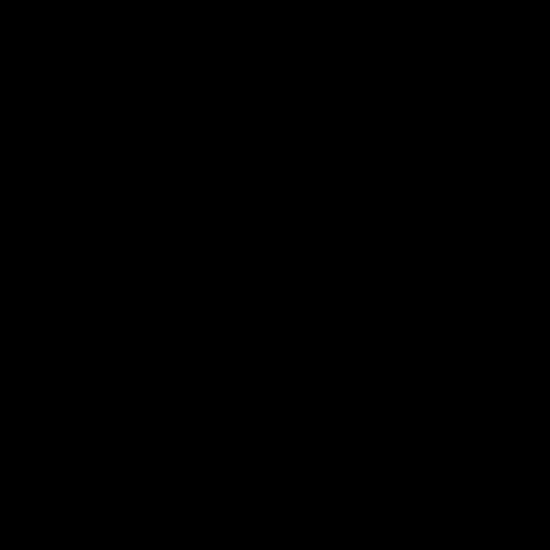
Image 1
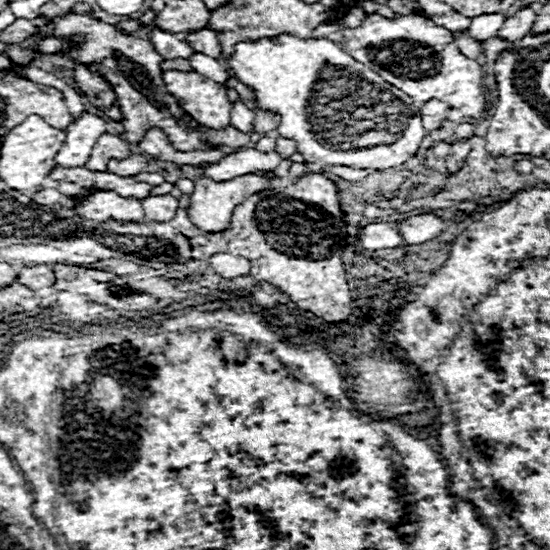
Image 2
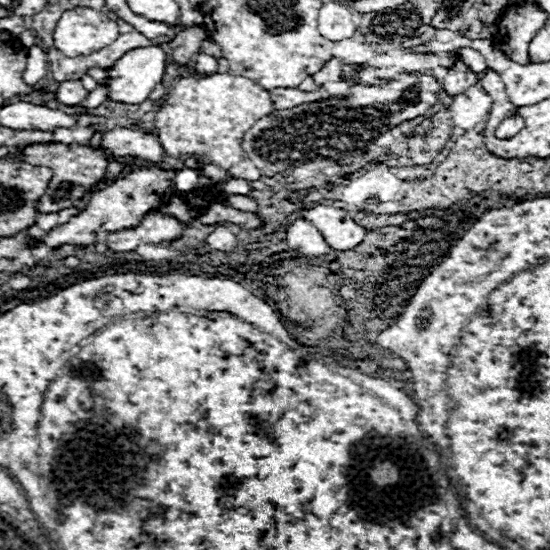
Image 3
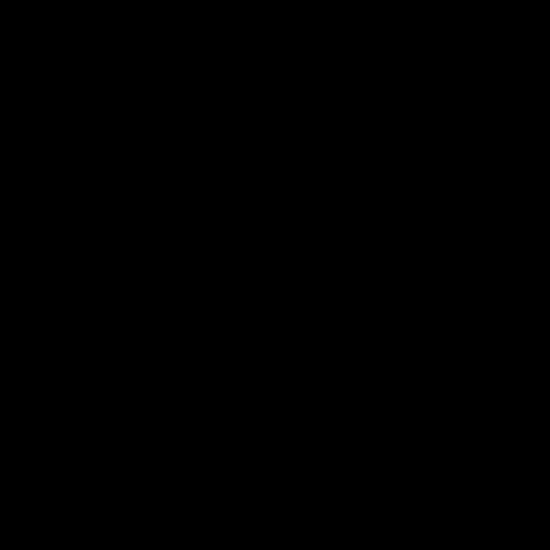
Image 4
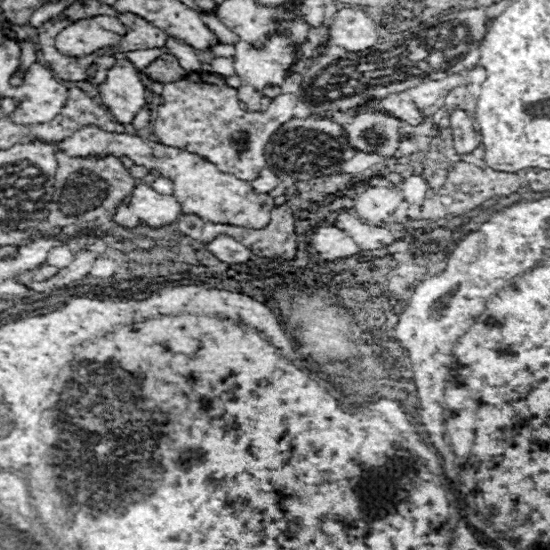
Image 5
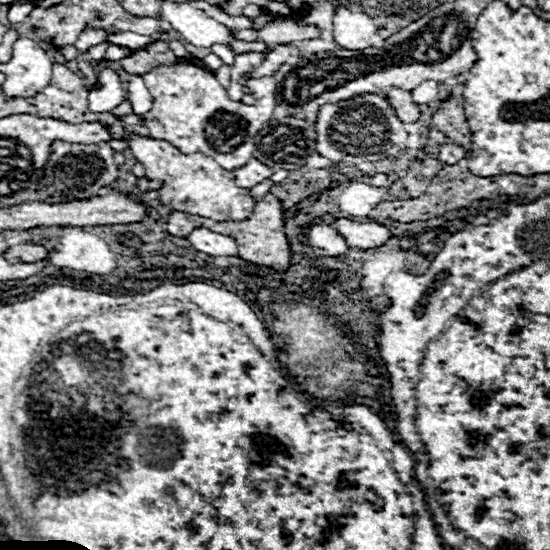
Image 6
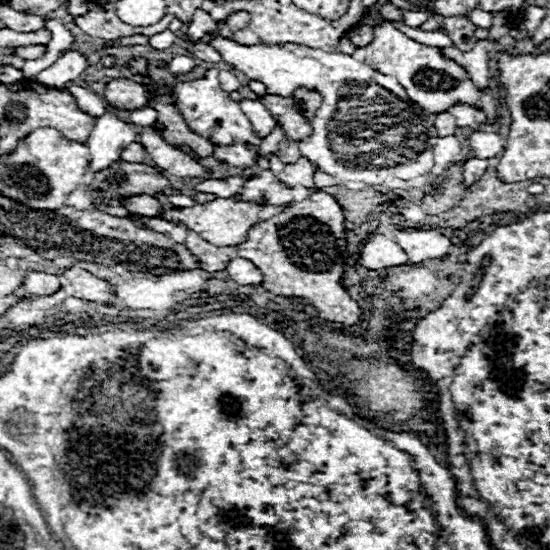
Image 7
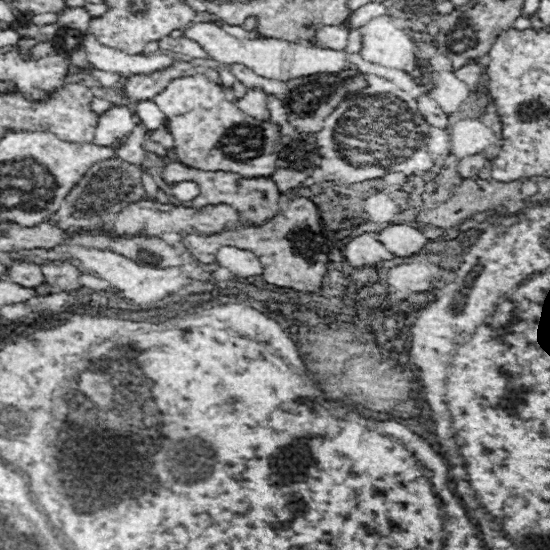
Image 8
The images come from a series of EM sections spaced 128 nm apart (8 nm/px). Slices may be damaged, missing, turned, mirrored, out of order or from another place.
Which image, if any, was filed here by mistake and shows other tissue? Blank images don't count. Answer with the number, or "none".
none

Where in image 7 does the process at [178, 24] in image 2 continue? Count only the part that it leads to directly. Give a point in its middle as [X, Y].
[202, 26]

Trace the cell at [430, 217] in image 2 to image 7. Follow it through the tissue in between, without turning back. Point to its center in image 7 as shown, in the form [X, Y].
[419, 245]

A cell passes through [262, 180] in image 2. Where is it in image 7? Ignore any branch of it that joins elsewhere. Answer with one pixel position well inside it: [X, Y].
[223, 222]

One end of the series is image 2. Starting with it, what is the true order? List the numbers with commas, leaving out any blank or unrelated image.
2, 7, 8, 6, 5, 3

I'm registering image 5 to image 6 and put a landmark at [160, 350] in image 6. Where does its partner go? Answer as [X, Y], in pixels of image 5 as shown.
[187, 364]

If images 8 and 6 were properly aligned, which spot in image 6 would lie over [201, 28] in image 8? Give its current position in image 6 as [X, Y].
[189, 15]

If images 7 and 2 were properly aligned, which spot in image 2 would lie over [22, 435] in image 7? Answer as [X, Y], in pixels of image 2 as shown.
[7, 423]

